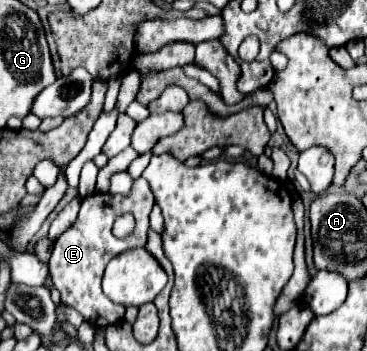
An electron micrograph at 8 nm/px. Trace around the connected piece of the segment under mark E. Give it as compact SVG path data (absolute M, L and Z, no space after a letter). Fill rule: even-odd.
M143 178L135 180L135 190L129 196L119 194L91 194L83 198L79 216L75 224L65 230L55 242L53 252L49 260L49 270L53 276L55 288L61 292L61 298L83 314L83 318L93 324L97 330L103 330L115 322L121 322L125 318L125 306L119 306L111 302L103 290L101 290L101 278L103 270L109 264L109 260L129 248L143 248L147 242L147 228L149 228L149 214L153 204L149 204L149 184ZM133 212L137 218L135 230L127 238L113 236L113 222L115 218Z

